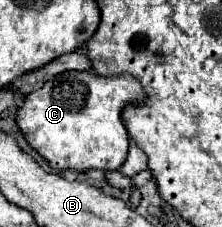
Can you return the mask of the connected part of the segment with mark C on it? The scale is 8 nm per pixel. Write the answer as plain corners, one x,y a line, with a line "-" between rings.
66,71
48,79
42,85
42,89
24,97
24,105
18,109
16,123
28,145
36,149
52,169
56,171
72,169
78,173
90,169
110,171
110,169
120,169
128,153
128,131
122,119
122,111
130,103
144,103
144,101
146,93
142,85
130,75
102,77
102,75
92,75
90,71

